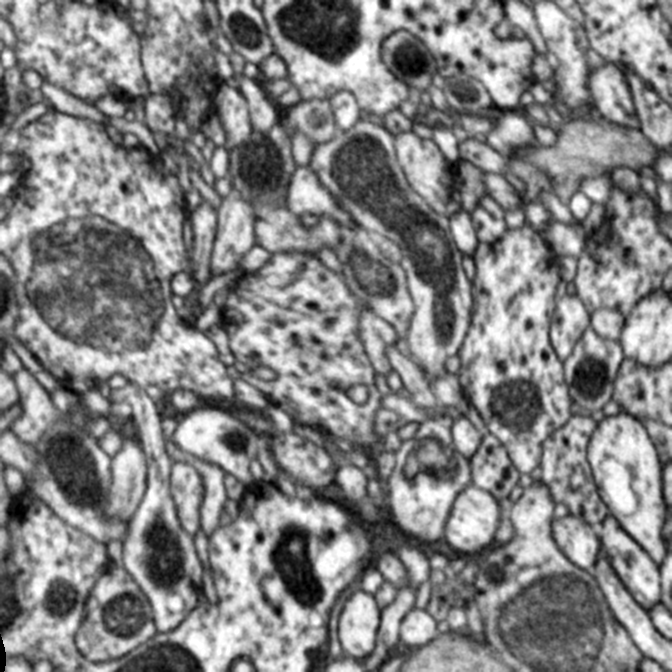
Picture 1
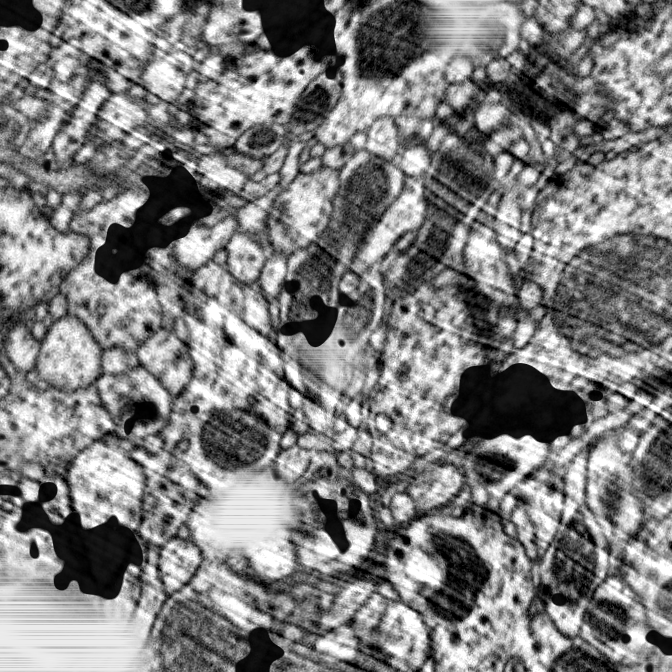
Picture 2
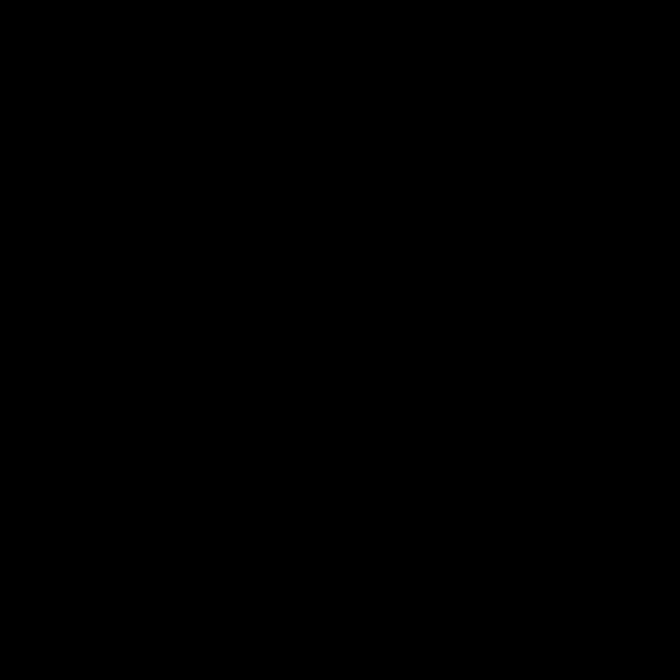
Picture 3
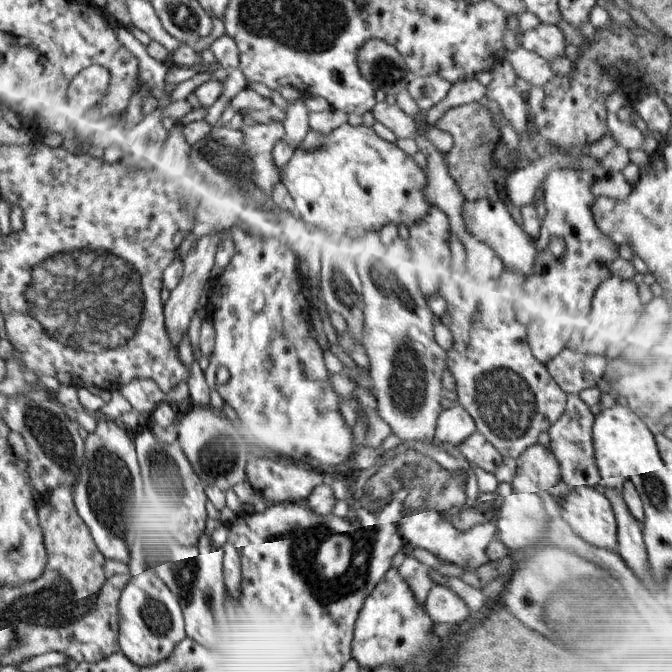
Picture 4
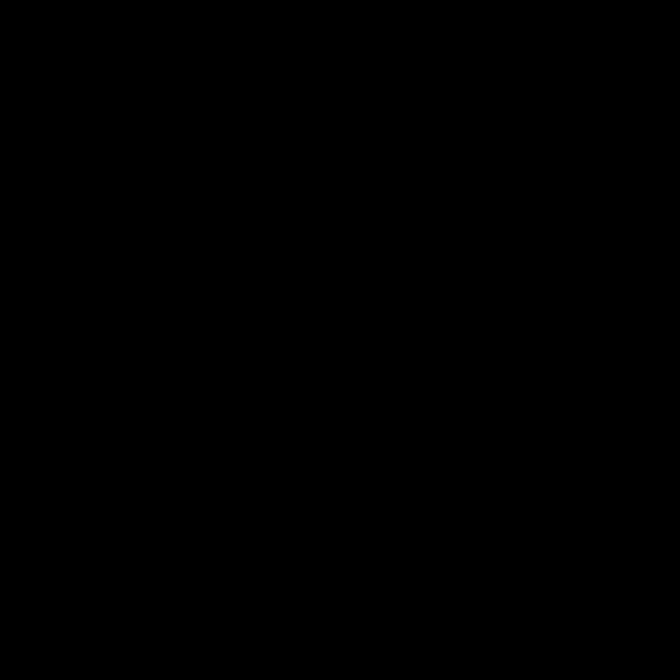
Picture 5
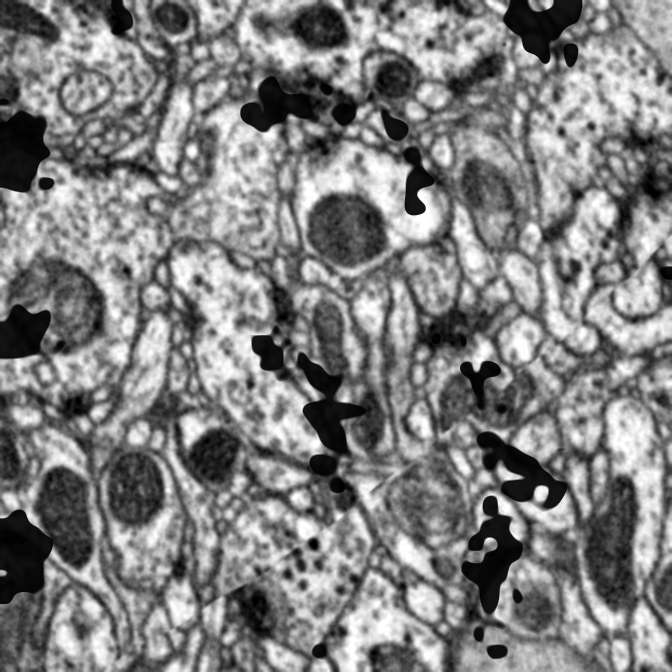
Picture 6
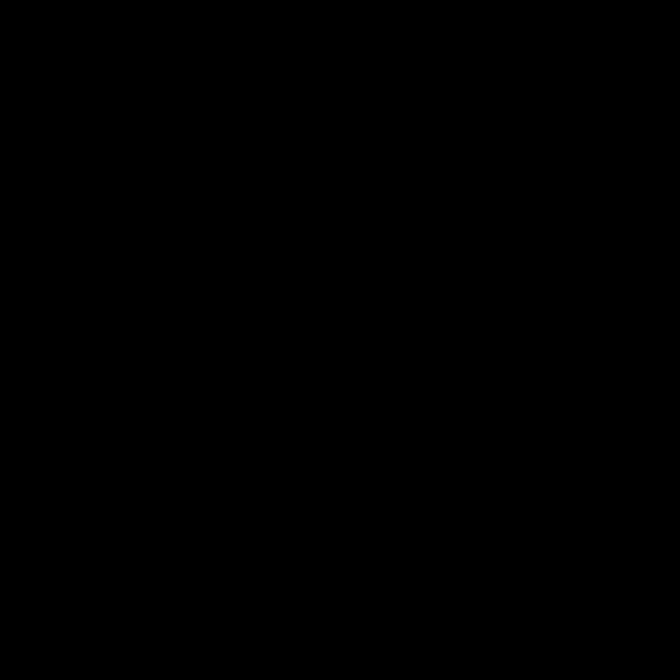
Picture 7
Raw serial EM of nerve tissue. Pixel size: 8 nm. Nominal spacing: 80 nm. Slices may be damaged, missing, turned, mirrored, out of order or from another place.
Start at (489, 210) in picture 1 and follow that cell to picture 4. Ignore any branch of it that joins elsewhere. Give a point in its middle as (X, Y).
(429, 243)

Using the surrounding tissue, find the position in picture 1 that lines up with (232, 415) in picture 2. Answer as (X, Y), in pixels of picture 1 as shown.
(524, 380)

